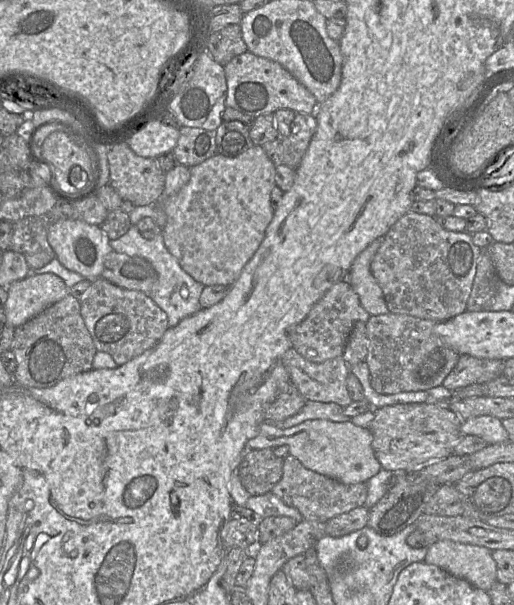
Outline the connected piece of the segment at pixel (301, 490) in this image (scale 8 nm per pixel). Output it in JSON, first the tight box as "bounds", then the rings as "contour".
{"bounds":[272,455,368,523],"contour":[[[288,455],[284,458],[282,478],[274,486],[272,493],[286,505],[298,510],[305,520],[326,523],[338,515],[364,506],[368,489],[367,482],[343,484],[305,468],[298,459]]]}

